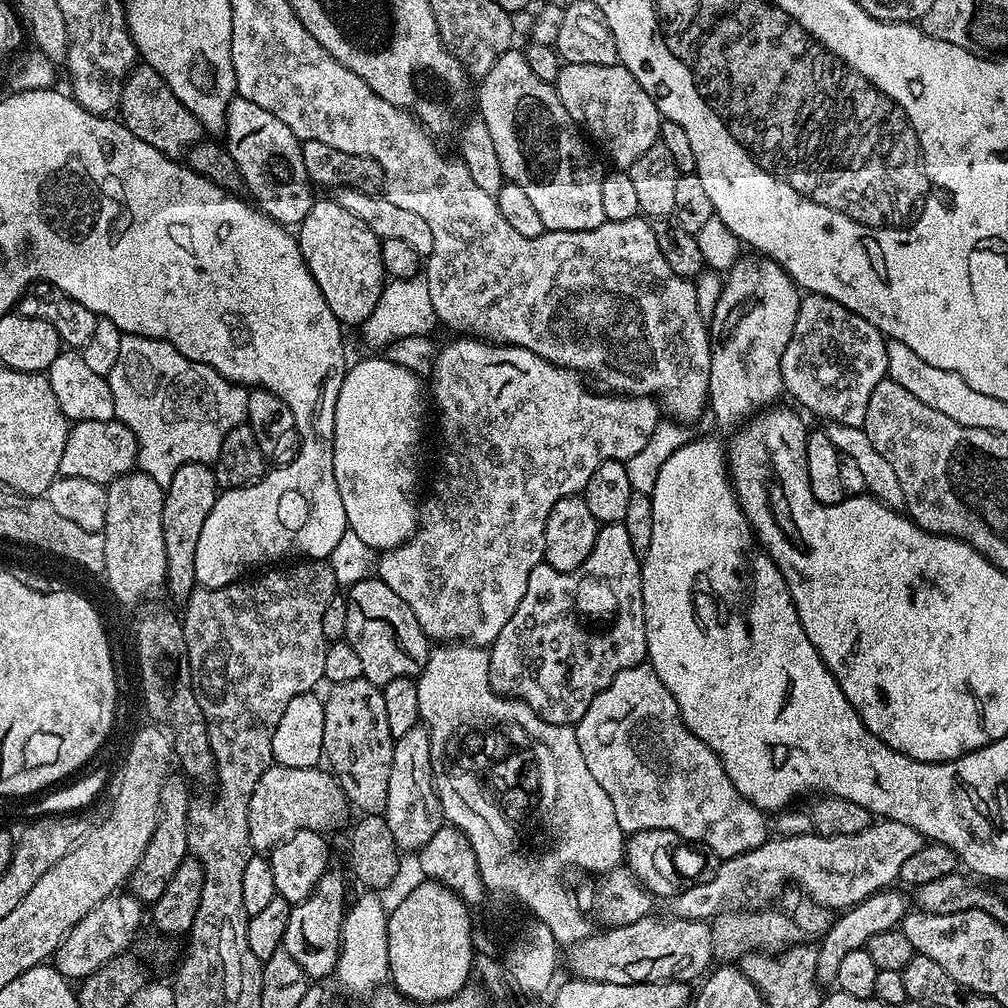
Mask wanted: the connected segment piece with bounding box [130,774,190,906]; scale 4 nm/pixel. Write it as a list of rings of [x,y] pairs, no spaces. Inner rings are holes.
[[[169,774],[164,780],[162,794],[160,795],[160,807],[162,819],[160,825],[154,830],[154,838],[150,838],[150,846],[146,846],[146,854],[142,856],[142,862],[132,871],[130,877],[131,895],[140,901],[141,905],[151,906],[158,898],[162,898],[162,890],[166,890],[170,878],[174,878],[174,870],[182,866],[184,860],[189,859],[188,839],[188,796],[189,781],[180,774]]]

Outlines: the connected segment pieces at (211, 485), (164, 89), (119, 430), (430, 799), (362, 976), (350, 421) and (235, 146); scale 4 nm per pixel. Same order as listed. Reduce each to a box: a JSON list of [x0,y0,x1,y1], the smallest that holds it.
[[162,464,218,602],[118,63,205,158],[60,419,137,486],[382,726,442,854],[334,894,389,996],[334,358,424,550],[222,94,314,226]]

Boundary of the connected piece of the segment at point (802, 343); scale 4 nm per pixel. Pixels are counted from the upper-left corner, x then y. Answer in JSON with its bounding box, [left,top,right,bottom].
[782,294,888,428]

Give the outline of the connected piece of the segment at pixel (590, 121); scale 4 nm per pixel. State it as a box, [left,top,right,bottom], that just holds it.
[554,64,662,170]

